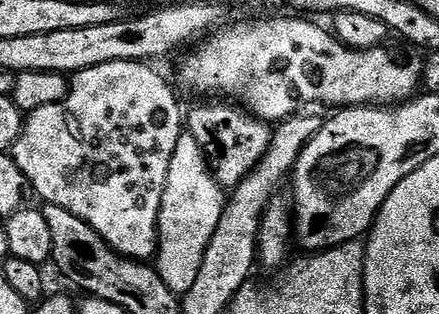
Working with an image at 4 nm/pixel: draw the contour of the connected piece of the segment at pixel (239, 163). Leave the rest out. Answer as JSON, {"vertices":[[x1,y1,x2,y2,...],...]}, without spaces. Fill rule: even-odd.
{"vertices":[[201,102,198,104,201,105,189,112,188,135,201,147,213,179,226,185,229,183,229,186,236,186,261,160,261,155,269,144,270,129,262,121,252,118,244,111,232,112,228,108,230,107,228,103]]}

